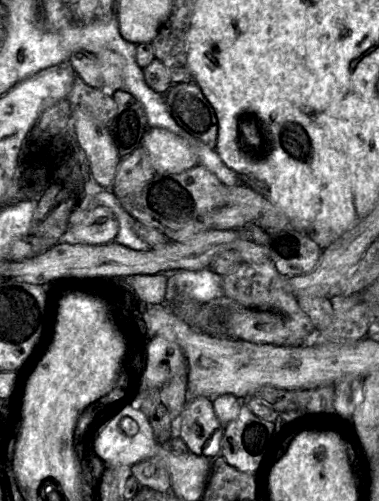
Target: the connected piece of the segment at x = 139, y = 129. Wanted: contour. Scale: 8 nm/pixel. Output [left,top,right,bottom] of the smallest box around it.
[111,90,148,160]

